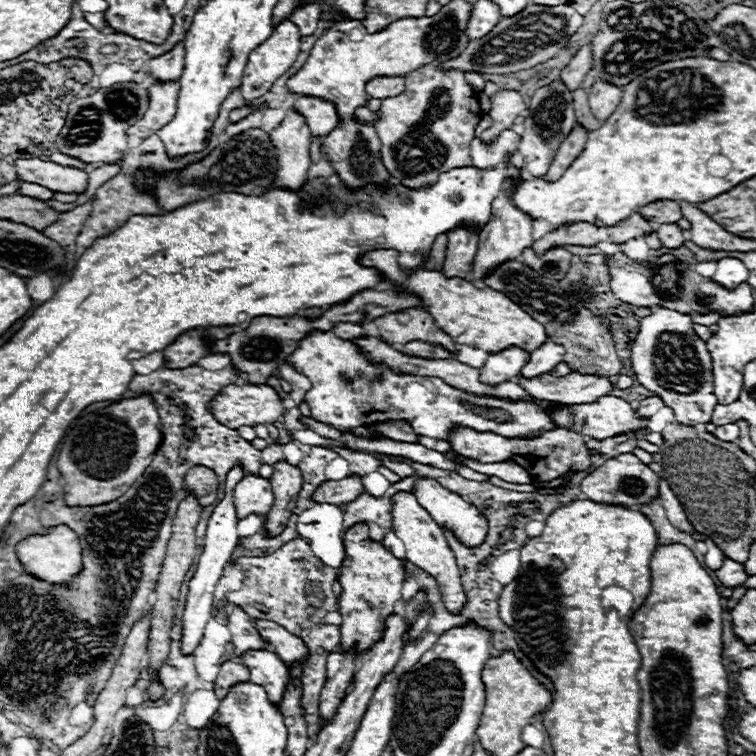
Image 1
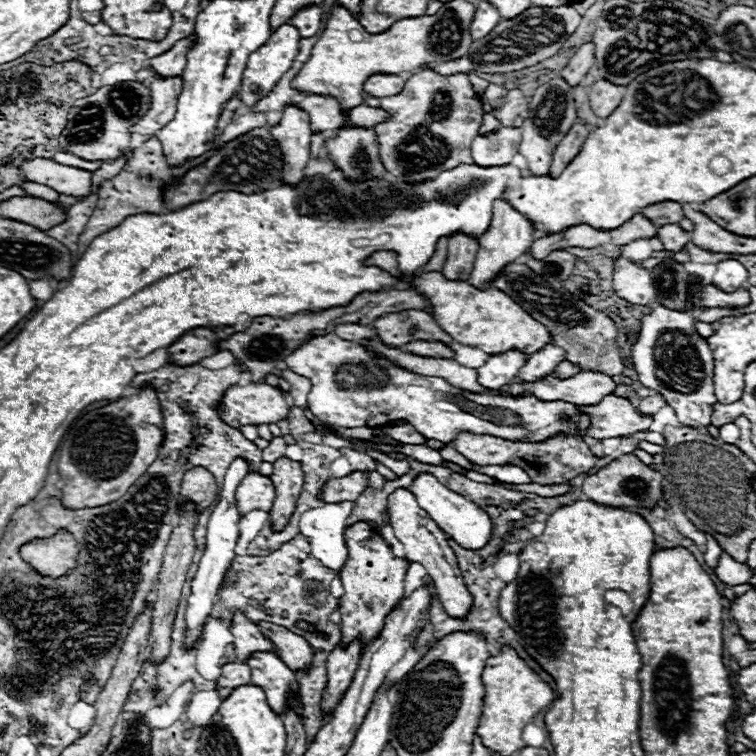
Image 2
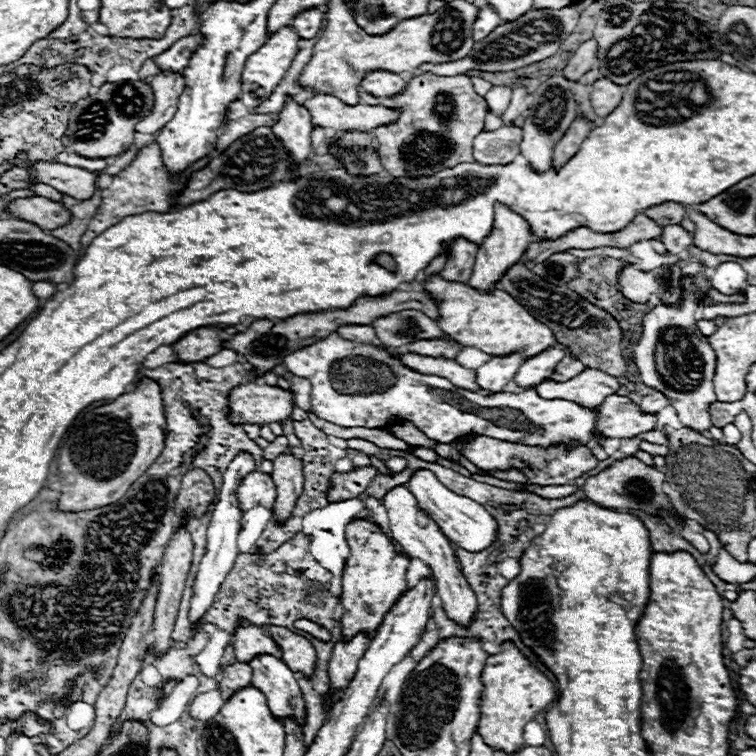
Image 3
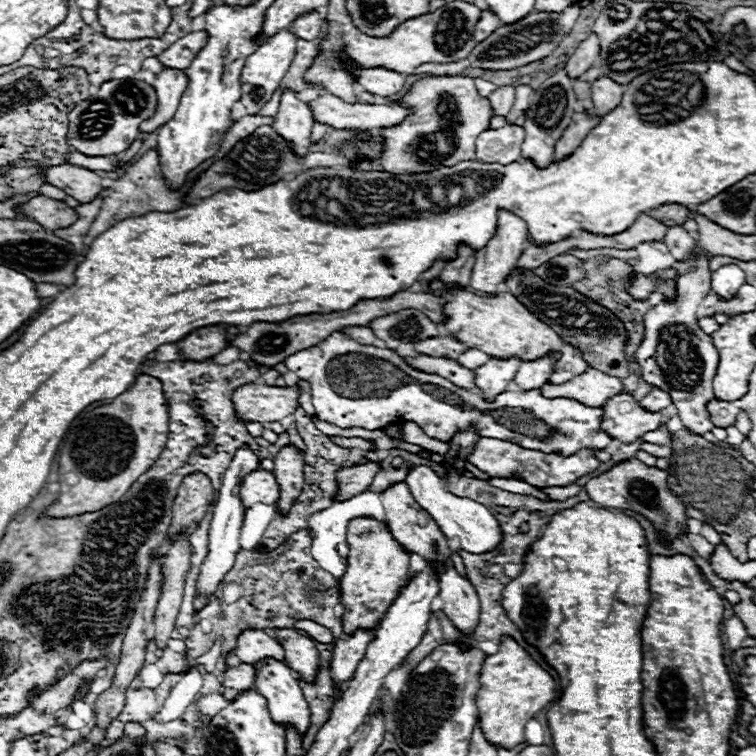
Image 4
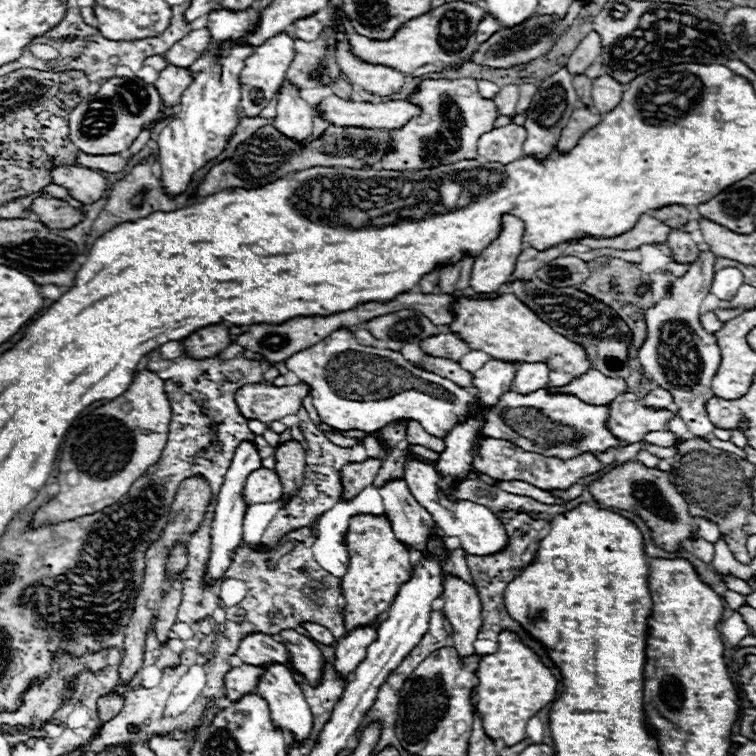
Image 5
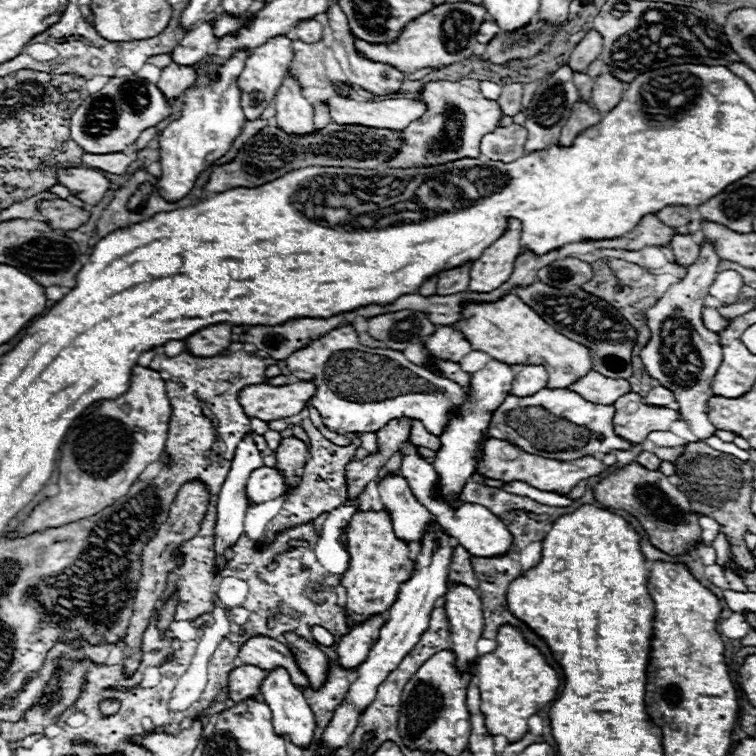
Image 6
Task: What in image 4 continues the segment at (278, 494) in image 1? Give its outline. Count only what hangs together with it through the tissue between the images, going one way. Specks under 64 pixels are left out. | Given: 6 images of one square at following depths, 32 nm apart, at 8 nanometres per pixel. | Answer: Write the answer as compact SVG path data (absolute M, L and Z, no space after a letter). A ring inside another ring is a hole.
M288 444L276 454L274 462L274 476L280 484L278 510L286 512L304 484L304 456L294 444Z

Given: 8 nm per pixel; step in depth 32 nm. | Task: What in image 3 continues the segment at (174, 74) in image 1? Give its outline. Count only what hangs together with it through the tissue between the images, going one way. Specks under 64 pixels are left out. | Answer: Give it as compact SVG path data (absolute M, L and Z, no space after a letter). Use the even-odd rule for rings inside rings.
M200 32L184 36L182 40L174 42L174 46L170 46L170 50L166 50L158 58L154 58L154 62L160 66L160 70L182 72L188 66L190 56L202 46L202 42L204 42L204 36Z

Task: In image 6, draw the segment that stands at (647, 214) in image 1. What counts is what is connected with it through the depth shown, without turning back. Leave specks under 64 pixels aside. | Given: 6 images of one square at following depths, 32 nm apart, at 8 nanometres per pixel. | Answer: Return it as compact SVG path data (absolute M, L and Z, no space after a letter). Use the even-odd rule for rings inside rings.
M668 206L666 210L660 210L656 214L664 224L672 226L672 228L680 228L680 226L686 226L690 224L692 220L692 210L686 208L686 206Z

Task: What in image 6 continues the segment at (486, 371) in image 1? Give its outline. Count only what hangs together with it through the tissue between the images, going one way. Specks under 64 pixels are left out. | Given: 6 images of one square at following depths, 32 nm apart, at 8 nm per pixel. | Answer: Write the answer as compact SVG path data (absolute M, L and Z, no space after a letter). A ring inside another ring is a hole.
M490 360L482 370L474 372L470 376L468 400L462 404L462 408L458 412L454 412L450 416L446 430L440 436L442 448L436 450L432 466L434 466L438 480L440 480L440 492L442 492L440 496L452 508L458 508L462 504L460 494L462 494L466 482L472 478L472 474L478 472L478 458L480 458L482 442L486 442L490 438L486 430L490 426L494 410L504 402L506 394L512 392L514 376L516 376L516 366L510 366L510 364L504 364L498 360Z

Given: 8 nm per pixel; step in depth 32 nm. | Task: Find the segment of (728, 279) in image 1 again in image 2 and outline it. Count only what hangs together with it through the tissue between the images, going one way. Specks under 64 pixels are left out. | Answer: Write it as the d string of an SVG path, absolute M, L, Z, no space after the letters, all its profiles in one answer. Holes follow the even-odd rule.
M724 260L724 262L718 264L718 270L716 270L714 278L712 278L712 284L716 288L720 288L722 292L730 294L730 292L746 286L746 278L748 278L748 272L740 262Z

